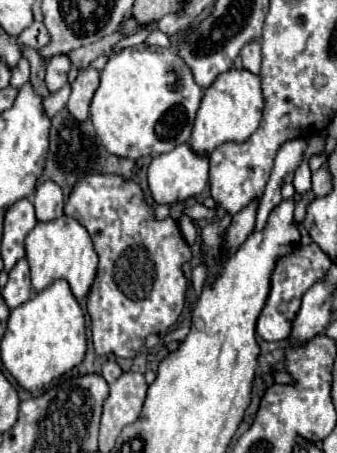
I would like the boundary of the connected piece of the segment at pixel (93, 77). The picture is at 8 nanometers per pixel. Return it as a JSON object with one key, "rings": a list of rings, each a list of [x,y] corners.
{"rings":[[[97,69],[81,71],[71,87],[73,91],[67,101],[67,109],[69,113],[73,113],[73,117],[77,117],[77,121],[85,121],[89,117],[89,105],[91,105],[93,93],[99,87],[99,71]]]}

